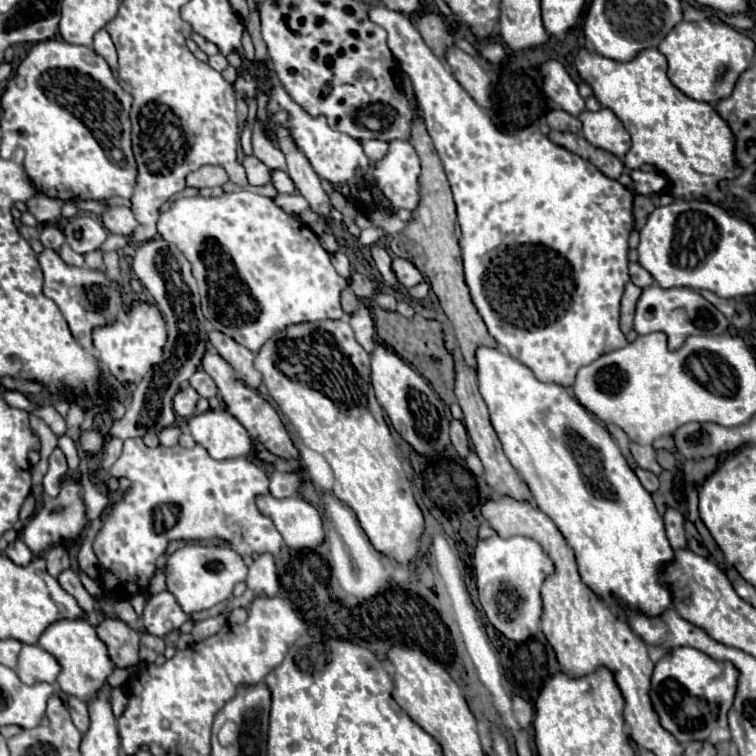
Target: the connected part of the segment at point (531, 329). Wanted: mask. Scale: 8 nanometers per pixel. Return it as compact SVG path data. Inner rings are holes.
M363 2L371 22L379 24L381 28L387 30L389 34L389 48L395 56L395 60L399 62L399 68L409 74L411 82L413 82L413 90L417 96L419 106L425 112L425 126L427 132L433 140L433 146L443 162L447 180L451 184L453 190L453 198L457 204L457 218L459 218L459 226L463 230L463 236L459 240L461 244L461 252L463 252L463 266L465 266L465 282L471 290L473 302L479 310L479 314L483 316L491 336L519 362L523 362L539 380L543 382L553 382L559 386L573 386L577 370L595 362L599 356L625 348L627 340L623 336L623 332L619 330L619 302L623 296L623 286L629 282L629 274L627 274L627 238L633 230L633 192L629 188L625 188L623 184L619 184L617 180L607 178L605 174L601 174L591 162L583 160L581 156L565 150L563 146L551 142L545 134L541 134L541 130L533 124L527 126L515 134L505 134L479 106L477 102L465 92L465 88L455 80L453 72L449 68L445 68L445 64L427 48L427 44L423 42L421 34L417 32L417 28L413 26L411 18L403 12L397 10L389 10L385 4L367 4Z

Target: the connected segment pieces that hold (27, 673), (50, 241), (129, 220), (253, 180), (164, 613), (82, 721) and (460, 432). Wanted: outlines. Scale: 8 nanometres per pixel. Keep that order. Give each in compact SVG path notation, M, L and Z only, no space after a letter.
M25 644L19 654L19 664L15 668L19 680L23 684L35 684L35 682L49 682L55 684L61 666L47 650L41 646L29 646Z
M43 224L39 240L43 242L45 248L59 250L59 246L65 242L65 236L63 236L63 232L61 232L61 228L57 224Z
M107 206L101 214L105 228L113 234L131 234L135 230L135 216L127 206Z
M245 156L243 166L247 170L247 178L249 178L251 186L261 186L261 184L267 184L271 180L269 168L261 160L257 160L255 156Z
M165 590L159 594L153 594L143 610L143 626L149 634L153 636L165 636L171 630L181 628L187 622L187 614L183 612L183 608L179 606L179 602L175 600L175 596Z
M71 696L71 698L67 698L67 706L69 706L69 712L71 712L73 724L79 728L79 732L81 732L81 734L85 734L85 732L89 730L89 724L91 724L87 704L85 704L83 700L79 700L79 698Z
M451 420L451 442L453 442L455 450L459 452L459 456L465 460L469 456L471 448L469 448L469 438L467 438L465 426L459 420Z

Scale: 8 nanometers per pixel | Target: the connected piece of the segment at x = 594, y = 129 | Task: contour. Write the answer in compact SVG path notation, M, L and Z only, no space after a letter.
M607 108L599 112L581 112L579 120L583 122L583 136L597 148L603 148L617 158L623 158L631 148L631 136L625 130L623 122Z

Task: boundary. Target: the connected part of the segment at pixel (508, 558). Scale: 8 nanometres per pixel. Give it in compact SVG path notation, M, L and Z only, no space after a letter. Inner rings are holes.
M493 534L491 538L477 542L475 554L473 554L473 568L475 568L475 578L477 578L479 602L485 610L487 620L495 626L495 630L499 630L505 638L513 642L525 642L527 638L531 638L541 626L541 614L543 614L541 586L545 578L549 578L555 572L555 564L545 554L541 544L527 536L501 538L499 534ZM501 584L515 590L521 598L525 598L525 622L505 622L499 616L499 610L495 608L495 592L499 592Z

